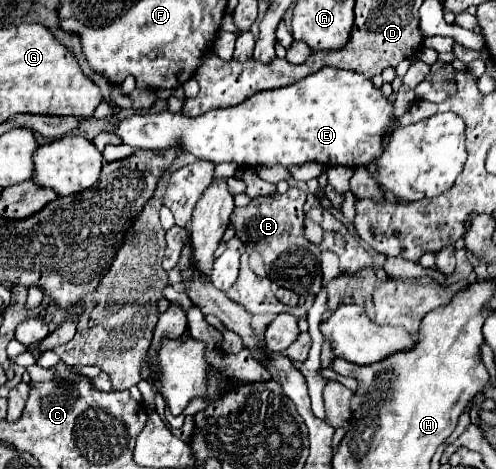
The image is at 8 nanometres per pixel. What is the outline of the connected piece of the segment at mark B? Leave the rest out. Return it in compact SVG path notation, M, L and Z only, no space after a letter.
M289 187L285 195L269 195L269 197L255 197L243 209L235 209L231 223L243 243L249 249L261 253L267 277L277 281L285 289L293 289L297 295L305 293L319 293L321 289L321 249L309 243L303 237L303 203L305 193L297 187Z

